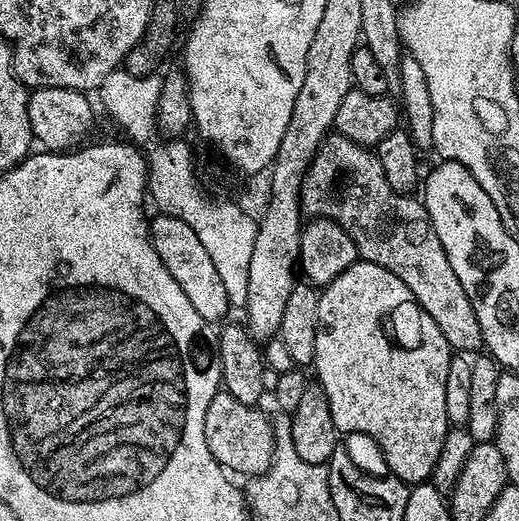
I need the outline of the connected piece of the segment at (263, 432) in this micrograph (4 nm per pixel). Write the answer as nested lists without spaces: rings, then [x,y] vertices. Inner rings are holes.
[[[222,390],[209,402],[209,410],[205,410],[205,442],[209,442],[213,458],[228,473],[240,472],[244,478],[252,478],[269,470],[274,456],[274,423],[261,409],[245,406],[245,402],[237,402],[233,394]]]

